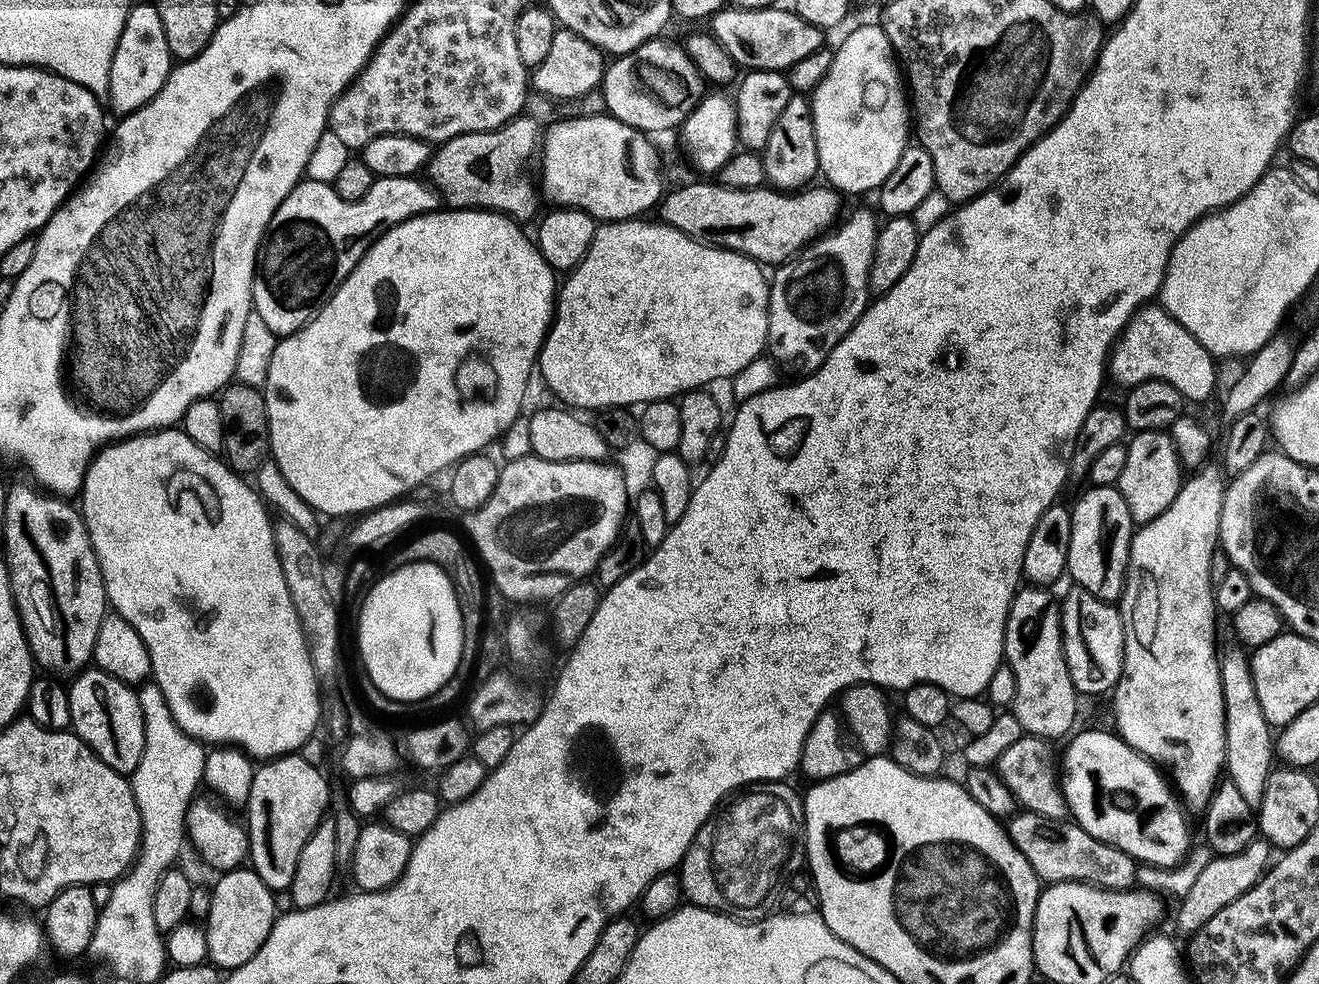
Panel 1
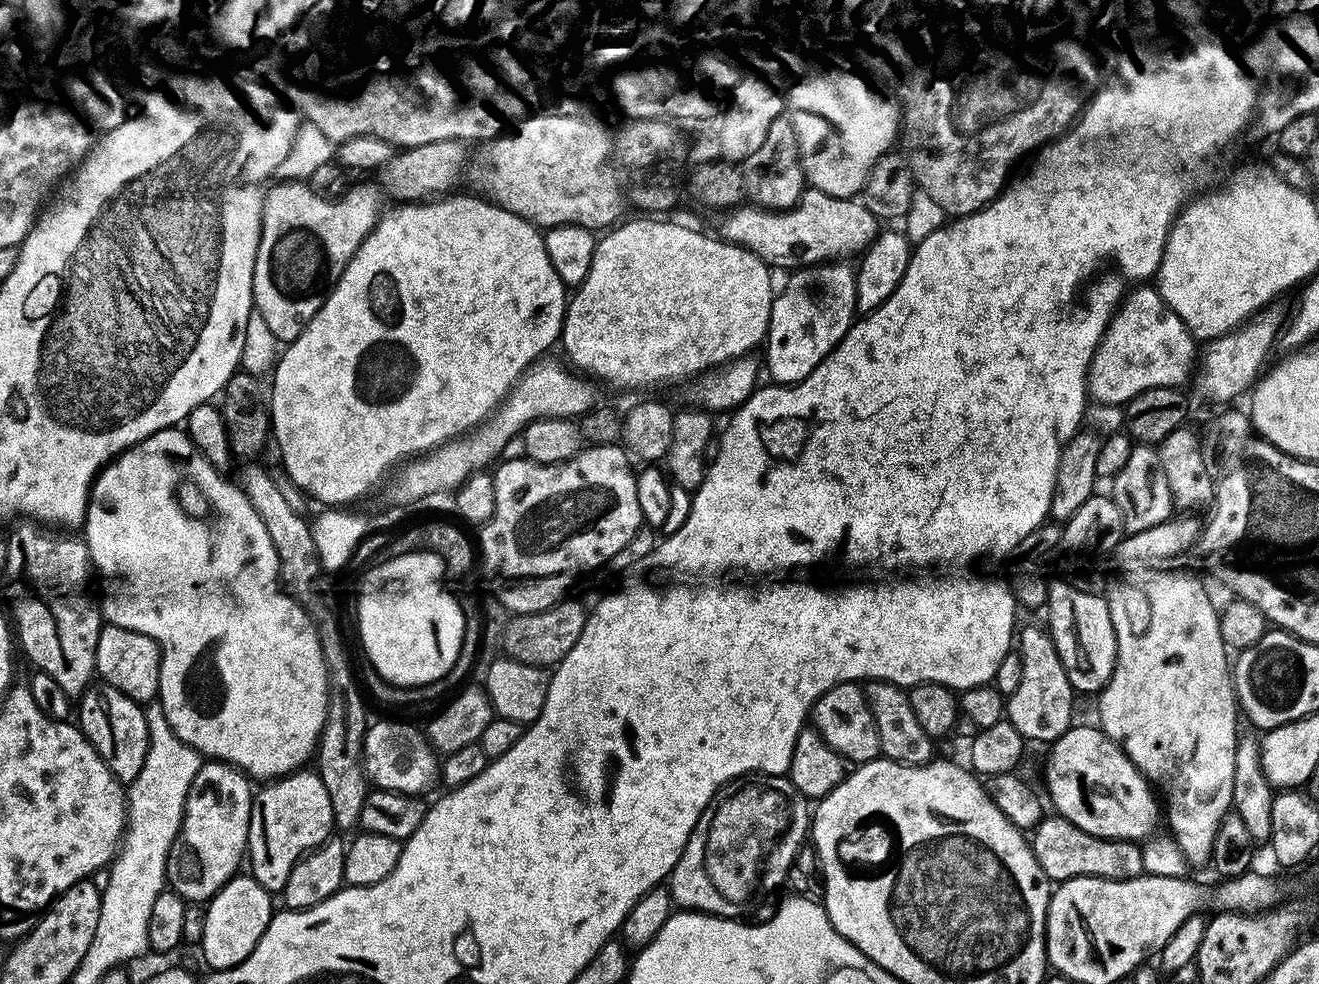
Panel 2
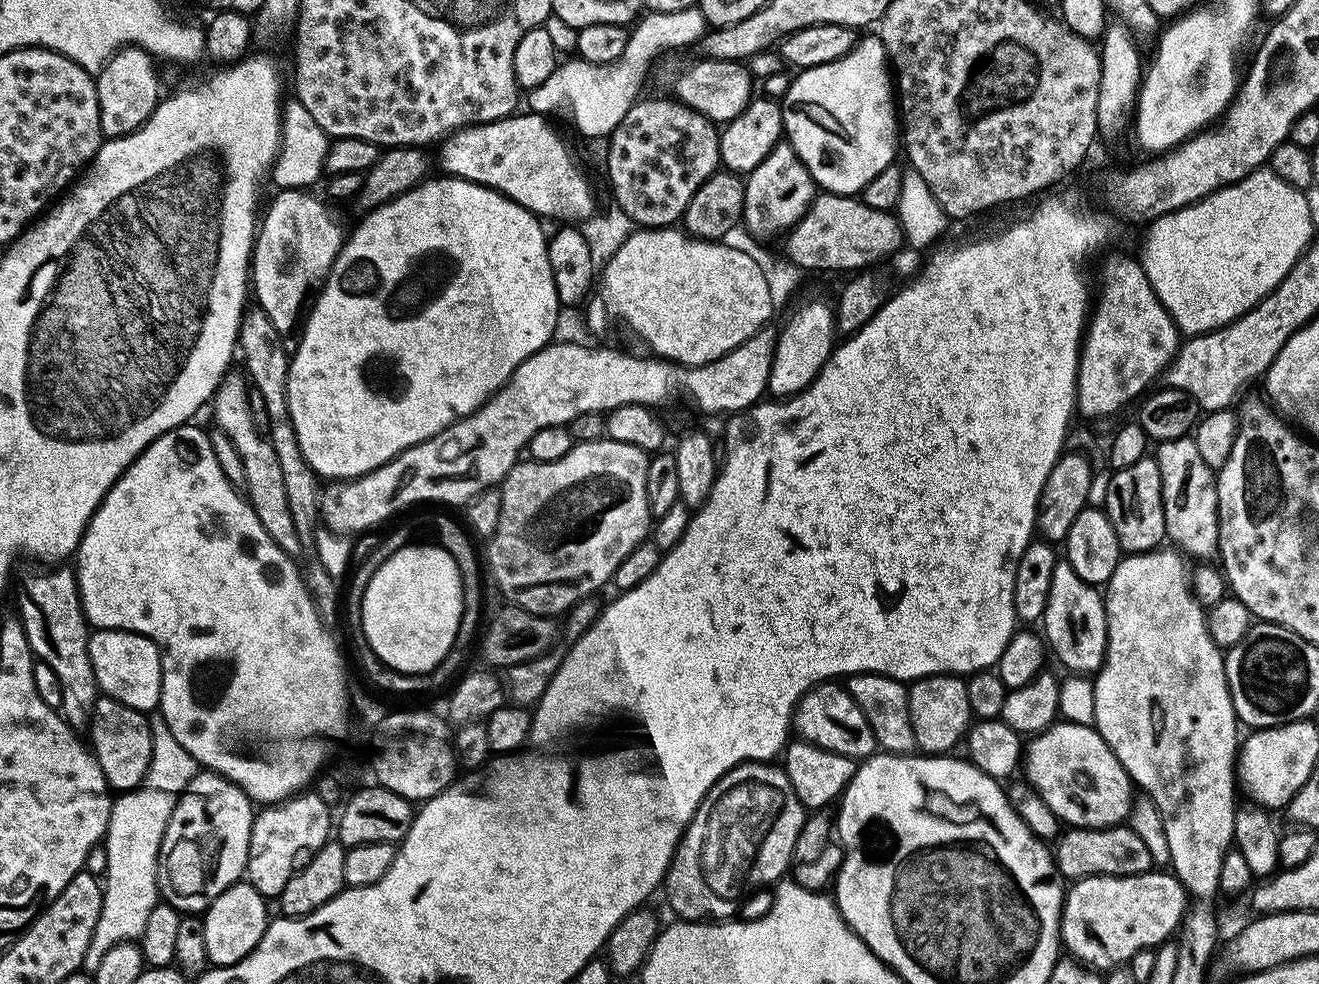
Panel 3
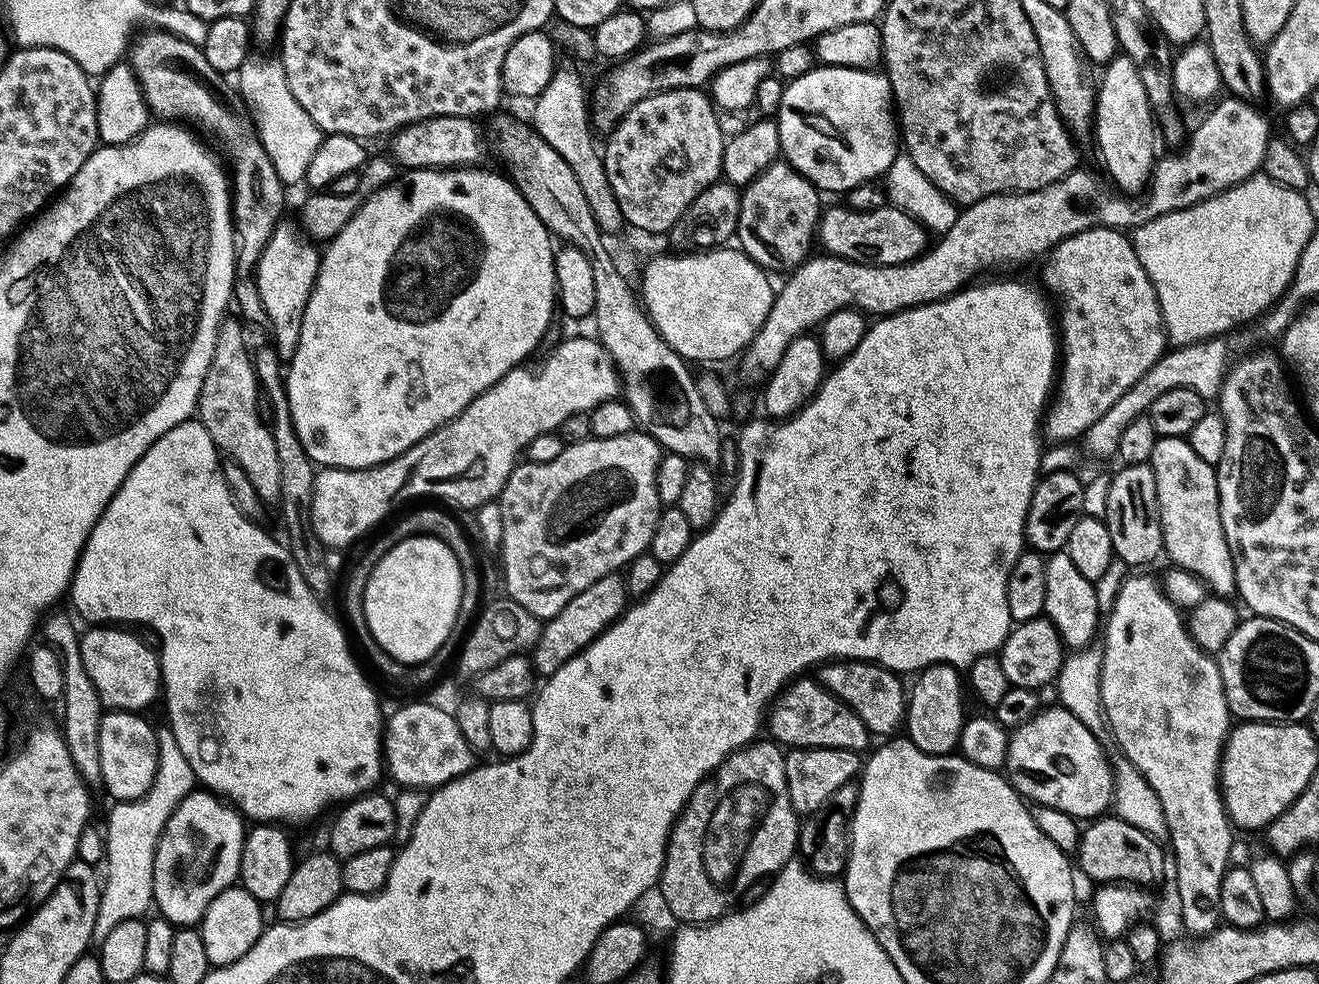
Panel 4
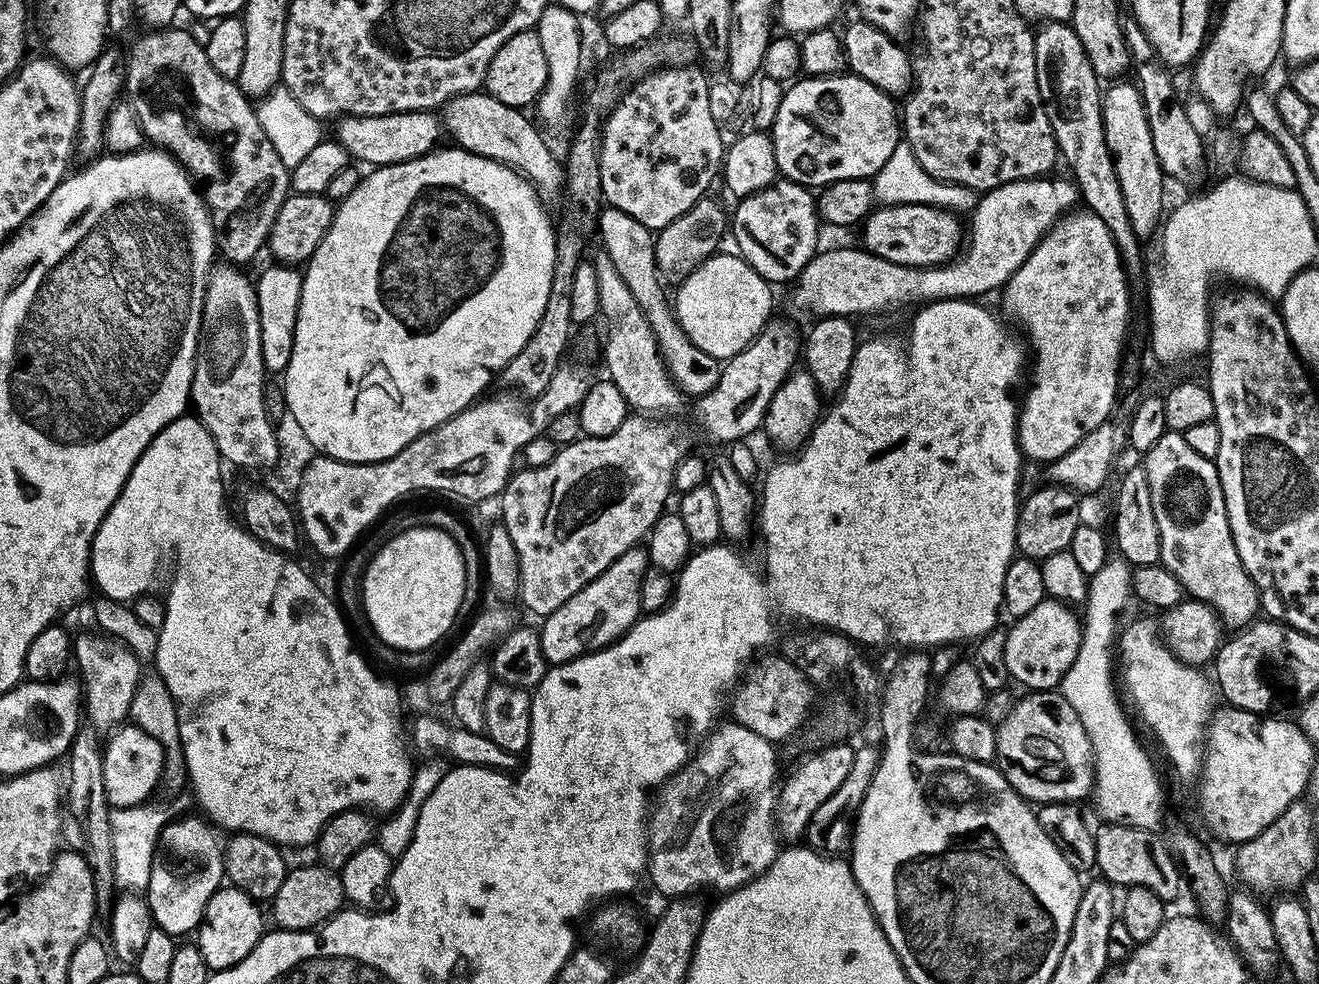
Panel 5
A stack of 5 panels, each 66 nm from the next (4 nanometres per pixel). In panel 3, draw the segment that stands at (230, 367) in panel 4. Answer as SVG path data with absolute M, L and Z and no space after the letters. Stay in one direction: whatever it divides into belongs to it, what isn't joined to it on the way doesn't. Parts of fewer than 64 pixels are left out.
M229 374L224 377L214 397L216 408L216 425L219 431L224 432L226 438L234 444L241 455L242 463L246 466L246 499L251 504L258 522L274 538L287 556L296 558L304 552L299 541L297 527L294 526L294 517L290 512L289 495L286 494L285 475L282 474L281 463L274 452L269 437L265 435L252 417L252 398L250 384L243 375Z

